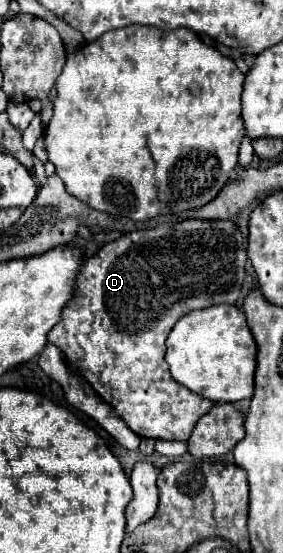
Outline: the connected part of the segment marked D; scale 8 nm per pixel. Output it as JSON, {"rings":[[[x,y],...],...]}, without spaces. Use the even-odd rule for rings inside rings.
{"rings":[[[231,220],[163,222],[155,228],[127,232],[121,238],[107,242],[91,258],[83,260],[79,276],[75,278],[73,298],[63,308],[61,320],[47,334],[47,340],[61,348],[71,368],[115,408],[135,434],[143,438],[187,440],[195,422],[213,404],[171,378],[169,366],[163,360],[165,338],[173,324],[191,310],[215,304],[235,304],[245,280],[245,264],[245,238],[239,226]]]}

